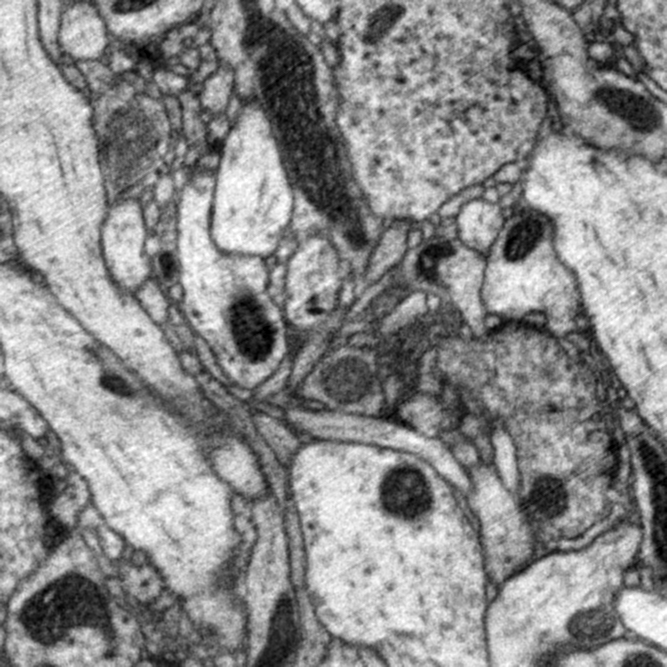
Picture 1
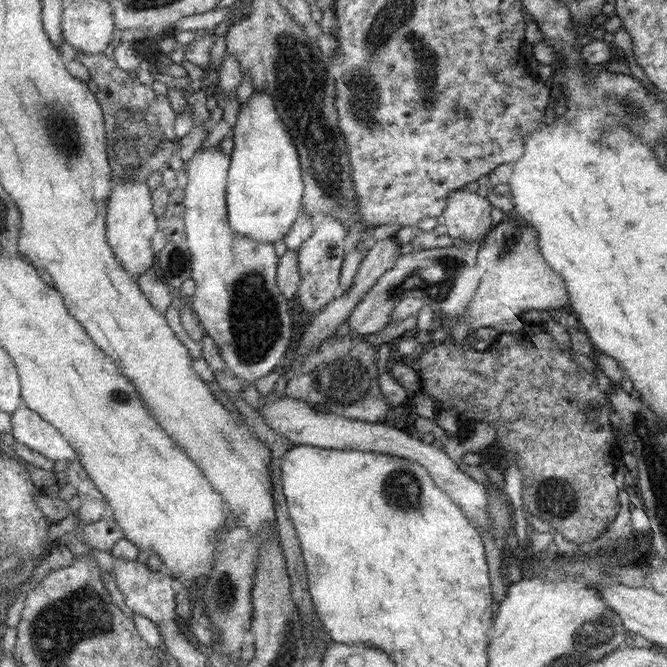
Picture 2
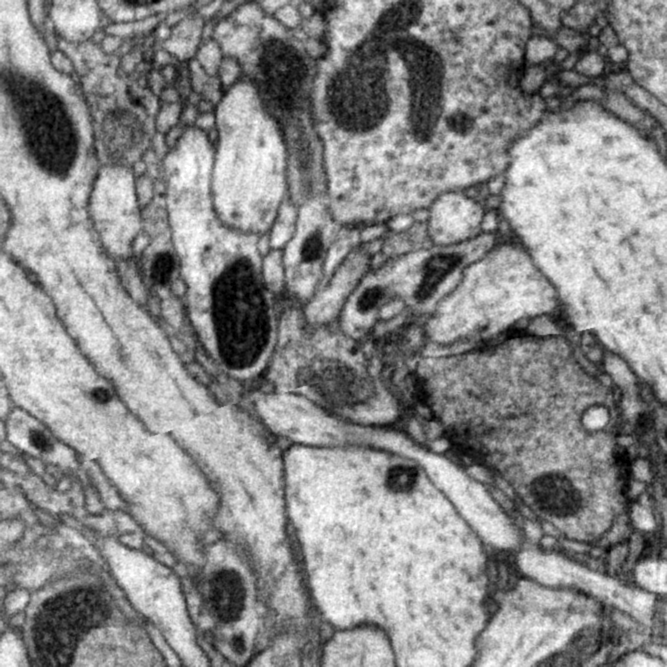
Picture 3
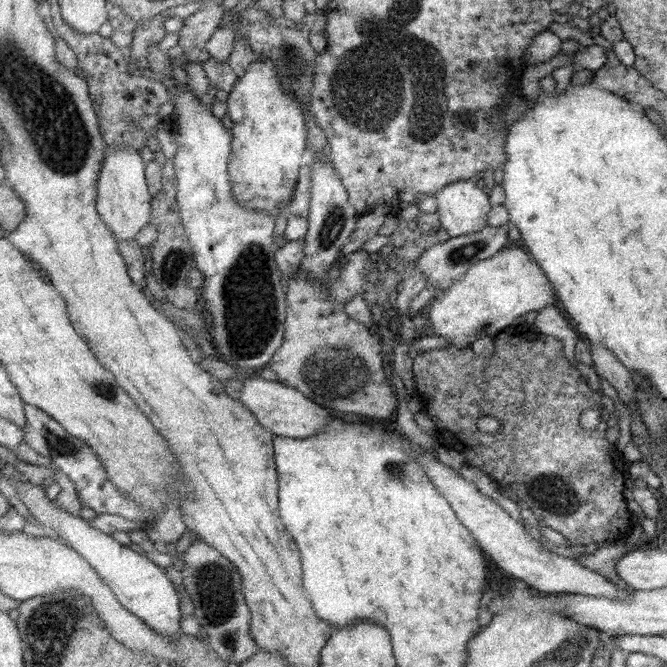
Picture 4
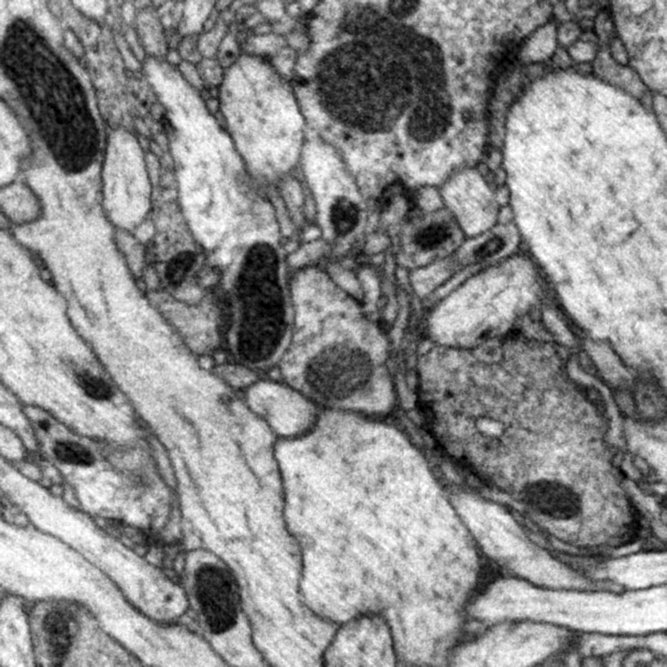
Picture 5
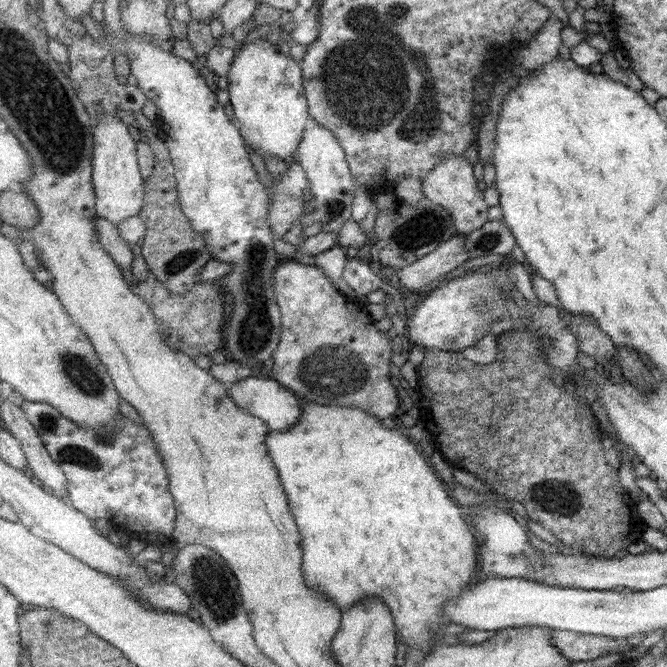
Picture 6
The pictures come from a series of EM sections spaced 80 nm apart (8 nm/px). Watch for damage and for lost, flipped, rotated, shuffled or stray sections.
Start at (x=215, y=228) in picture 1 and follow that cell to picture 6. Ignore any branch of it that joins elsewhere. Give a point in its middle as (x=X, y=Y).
(x=265, y=92)

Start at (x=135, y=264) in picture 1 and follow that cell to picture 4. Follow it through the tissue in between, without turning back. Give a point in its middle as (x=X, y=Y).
(x=123, y=200)

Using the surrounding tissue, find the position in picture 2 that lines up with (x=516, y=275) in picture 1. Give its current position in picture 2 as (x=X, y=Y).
(x=506, y=275)

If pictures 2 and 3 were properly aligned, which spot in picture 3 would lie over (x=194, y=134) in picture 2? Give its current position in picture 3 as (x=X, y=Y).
(x=178, y=132)

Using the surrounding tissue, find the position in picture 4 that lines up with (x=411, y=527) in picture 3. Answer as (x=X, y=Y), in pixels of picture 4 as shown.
(x=409, y=528)

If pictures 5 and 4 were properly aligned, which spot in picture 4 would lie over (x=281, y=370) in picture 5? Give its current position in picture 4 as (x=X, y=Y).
(x=273, y=368)

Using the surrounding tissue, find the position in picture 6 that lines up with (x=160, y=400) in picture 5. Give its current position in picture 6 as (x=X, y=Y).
(x=156, y=396)

